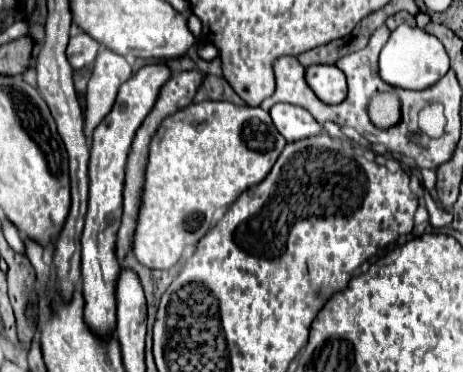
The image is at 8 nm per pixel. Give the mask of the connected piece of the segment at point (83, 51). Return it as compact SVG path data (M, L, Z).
M80 32L80 34L70 36L66 56L68 56L70 66L74 70L80 70L80 68L86 68L86 66L90 66L94 62L98 50L100 50L100 44L92 36Z

